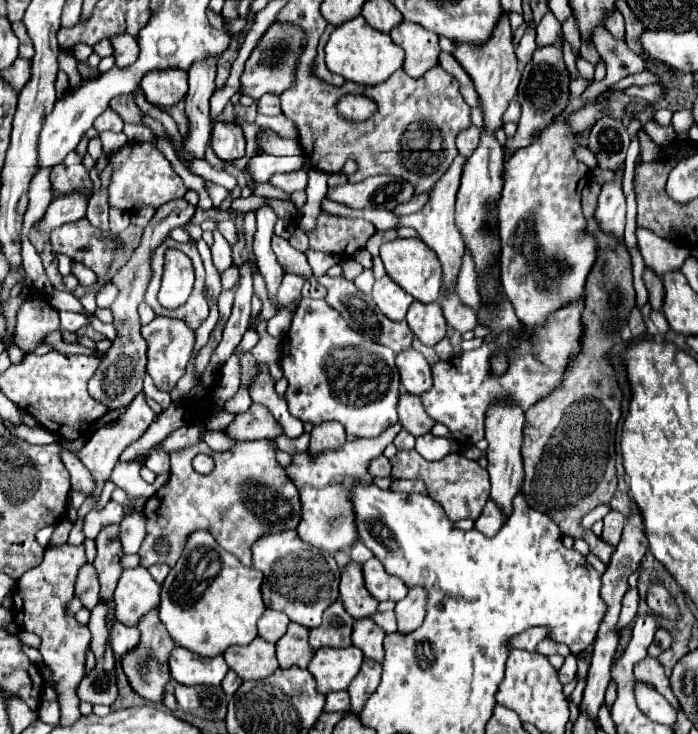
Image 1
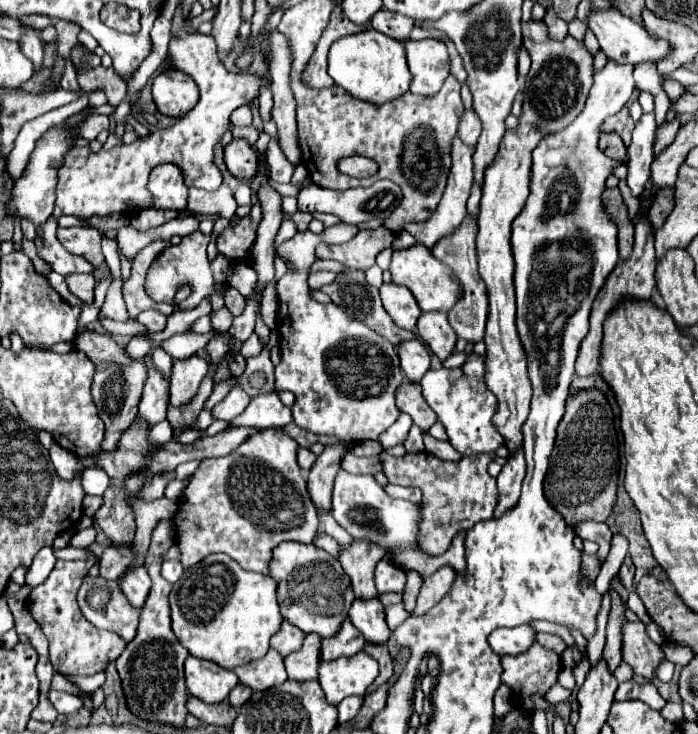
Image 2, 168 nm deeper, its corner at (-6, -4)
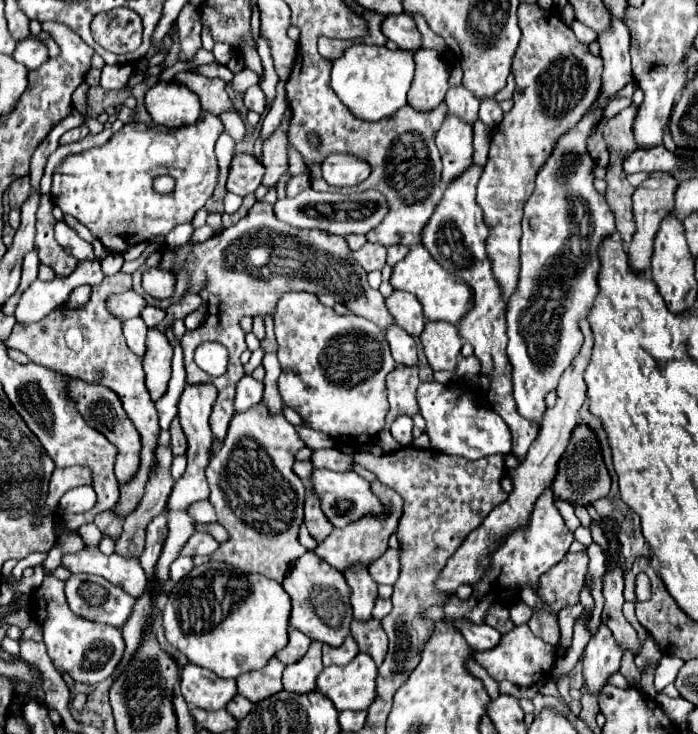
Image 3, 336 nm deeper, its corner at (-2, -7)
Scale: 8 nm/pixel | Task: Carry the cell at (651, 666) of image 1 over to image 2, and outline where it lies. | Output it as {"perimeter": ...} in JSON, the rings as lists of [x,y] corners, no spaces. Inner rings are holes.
{"perimeter":[[[641,621],[625,625],[623,633],[623,661],[629,663],[635,675],[645,679],[655,679],[657,667],[665,661],[665,655],[659,645],[653,645],[645,633],[645,625]]]}

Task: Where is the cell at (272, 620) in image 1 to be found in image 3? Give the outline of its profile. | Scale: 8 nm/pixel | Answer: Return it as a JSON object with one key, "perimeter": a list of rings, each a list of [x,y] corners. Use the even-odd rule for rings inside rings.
{"perimeter":[[[291,628],[289,630],[289,644],[281,652],[277,652],[277,658],[283,664],[293,664],[305,656],[309,644],[311,644],[311,640],[303,632],[299,632],[297,628]]]}

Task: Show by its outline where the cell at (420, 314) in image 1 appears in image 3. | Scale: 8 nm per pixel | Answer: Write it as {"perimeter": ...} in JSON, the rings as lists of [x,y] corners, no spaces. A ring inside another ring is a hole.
{"perimeter":[[[427,322],[421,334],[421,344],[425,350],[427,362],[435,372],[455,370],[457,356],[463,346],[457,326],[449,322]]]}

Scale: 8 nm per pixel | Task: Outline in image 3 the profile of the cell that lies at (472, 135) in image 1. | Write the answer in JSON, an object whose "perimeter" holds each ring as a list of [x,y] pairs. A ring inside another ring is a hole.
{"perimeter":[[[463,84],[449,88],[447,96],[445,96],[445,104],[449,108],[449,112],[461,116],[463,120],[469,120],[469,124],[473,124],[477,120],[477,110],[479,110],[479,100],[475,98],[473,92],[469,92]]]}

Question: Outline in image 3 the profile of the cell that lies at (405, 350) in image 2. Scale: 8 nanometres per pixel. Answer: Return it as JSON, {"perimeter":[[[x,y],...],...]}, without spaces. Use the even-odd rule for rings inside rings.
{"perimeter":[[[395,322],[389,324],[385,328],[385,336],[387,336],[387,342],[391,346],[391,354],[393,354],[397,364],[403,364],[403,366],[415,366],[417,364],[415,340],[401,326],[397,326]]]}

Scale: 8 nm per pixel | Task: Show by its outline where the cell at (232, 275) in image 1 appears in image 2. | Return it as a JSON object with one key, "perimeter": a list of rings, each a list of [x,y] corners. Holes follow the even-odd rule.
{"perimeter":[[[229,287],[227,293],[225,293],[225,305],[227,305],[227,309],[233,315],[239,315],[241,309],[243,309],[243,303],[245,303],[245,297],[235,287]]]}

